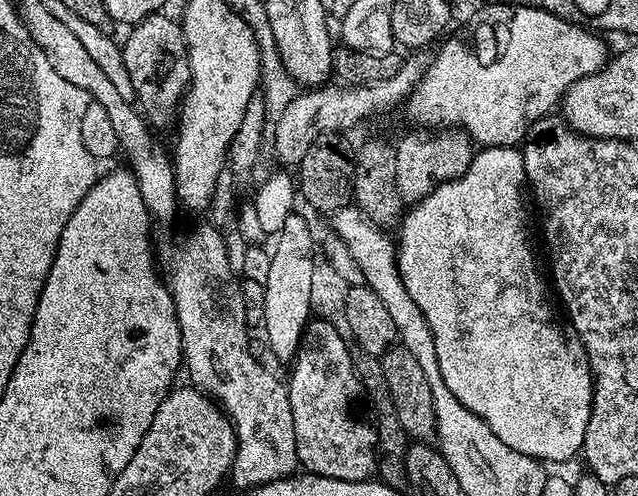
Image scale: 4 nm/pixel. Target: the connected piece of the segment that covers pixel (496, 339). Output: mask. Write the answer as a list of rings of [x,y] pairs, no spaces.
[[[500,145],[479,148],[474,158],[470,160],[468,171],[462,177],[455,177],[452,181],[445,181],[435,186],[425,200],[417,202],[411,208],[414,210],[411,213],[409,210],[403,216],[400,222],[402,245],[400,241],[396,256],[402,278],[406,282],[406,289],[425,314],[430,333],[434,336],[434,346],[437,349],[443,381],[470,411],[489,423],[492,431],[500,439],[500,443],[508,443],[512,451],[520,451],[524,455],[534,457],[537,461],[549,463],[549,461],[566,461],[569,457],[579,456],[582,453],[584,435],[588,431],[590,412],[594,406],[594,377],[590,373],[588,355],[584,351],[582,340],[578,338],[577,333],[568,331],[556,308],[547,274],[545,272],[542,274],[538,270],[538,261],[534,258],[534,241],[530,238],[530,225],[526,222],[526,205],[522,202],[522,189],[524,193],[527,185],[524,159],[517,148]]]

